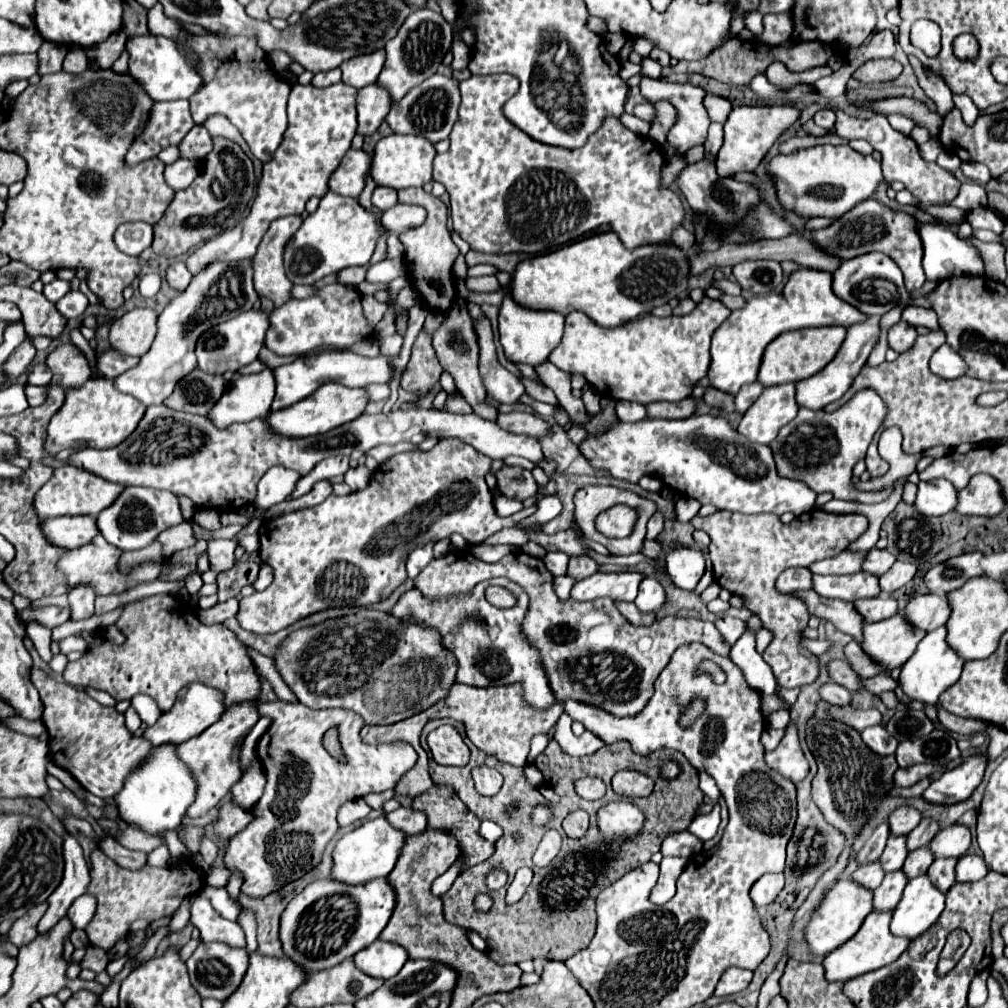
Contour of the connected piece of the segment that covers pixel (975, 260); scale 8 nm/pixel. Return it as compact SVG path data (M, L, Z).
M919 223L917 233L923 243L923 269L929 281L945 281L953 275L983 275L983 261L977 247L961 241L951 229L939 223Z

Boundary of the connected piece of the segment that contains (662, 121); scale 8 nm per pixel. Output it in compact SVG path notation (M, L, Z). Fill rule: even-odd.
M667 101L655 103L655 109L657 109L657 117L655 117L653 125L651 125L649 139L655 141L655 143L659 143L659 145L663 145L667 141L667 133L671 129L671 125L675 125L677 113L675 113L673 105L667 103Z

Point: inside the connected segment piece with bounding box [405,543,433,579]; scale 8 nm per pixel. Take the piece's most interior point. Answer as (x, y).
(418, 558)

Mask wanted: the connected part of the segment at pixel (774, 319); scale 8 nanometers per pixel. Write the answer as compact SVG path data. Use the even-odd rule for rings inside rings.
M797 269L789 275L789 281L785 283L781 295L747 299L745 305L741 309L735 309L727 317L727 321L713 333L711 367L709 367L711 387L735 395L745 383L753 383L757 379L765 347L779 333L827 325L851 327L853 323L861 323L865 319L867 315L859 313L859 309L835 297L831 289L831 273L817 269Z

